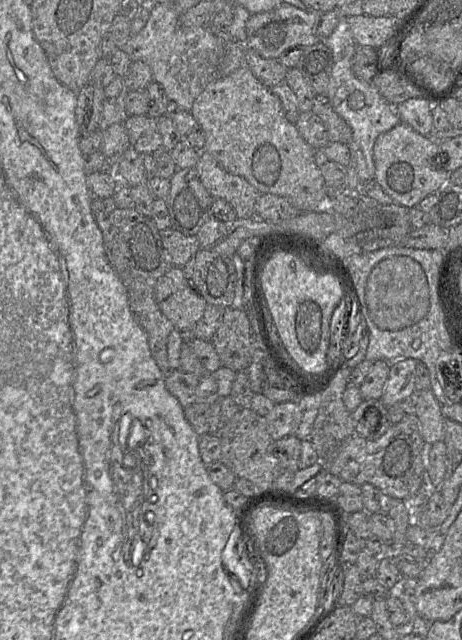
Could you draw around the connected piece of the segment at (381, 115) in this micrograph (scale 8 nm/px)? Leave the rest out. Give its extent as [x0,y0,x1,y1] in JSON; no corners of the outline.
[324,18,401,179]

